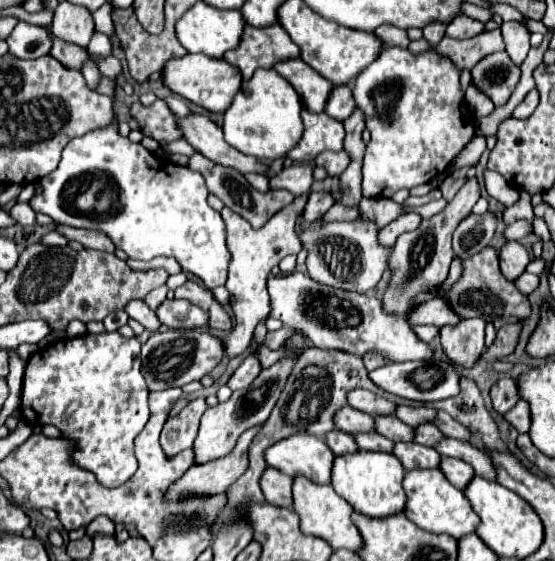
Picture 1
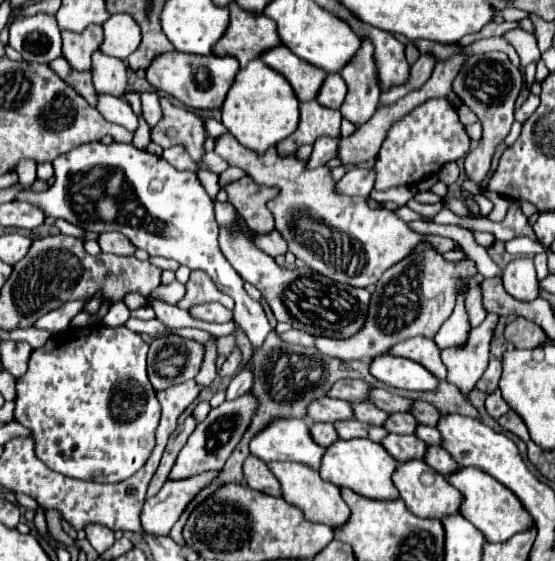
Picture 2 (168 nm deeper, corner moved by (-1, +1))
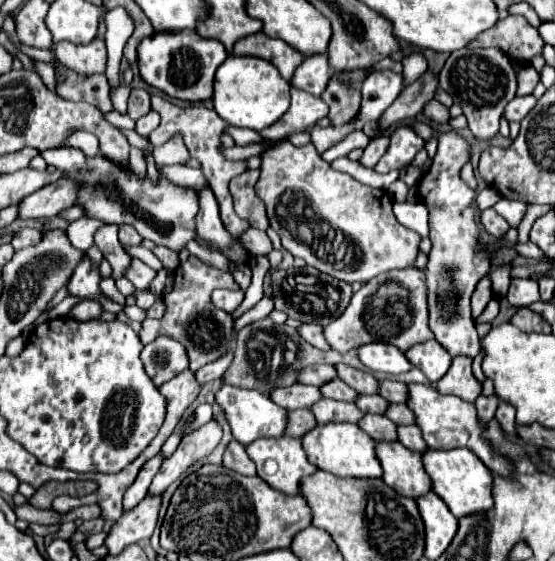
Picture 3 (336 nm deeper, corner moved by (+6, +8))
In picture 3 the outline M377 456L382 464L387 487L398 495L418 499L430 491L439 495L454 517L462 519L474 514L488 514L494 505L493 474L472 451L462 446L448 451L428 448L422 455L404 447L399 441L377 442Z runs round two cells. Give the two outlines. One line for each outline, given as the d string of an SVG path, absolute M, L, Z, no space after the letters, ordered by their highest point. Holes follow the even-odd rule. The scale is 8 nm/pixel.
M399 441L377 442L377 456L383 469L381 479L387 487L392 488L398 495L415 500L433 491L432 478L429 478L428 473L426 473L420 453L404 447Z
M464 446L448 451L428 448L422 454L422 462L429 478L432 478L433 493L444 500L448 510L458 520L474 514L488 514L488 511L492 511L493 474L472 451Z

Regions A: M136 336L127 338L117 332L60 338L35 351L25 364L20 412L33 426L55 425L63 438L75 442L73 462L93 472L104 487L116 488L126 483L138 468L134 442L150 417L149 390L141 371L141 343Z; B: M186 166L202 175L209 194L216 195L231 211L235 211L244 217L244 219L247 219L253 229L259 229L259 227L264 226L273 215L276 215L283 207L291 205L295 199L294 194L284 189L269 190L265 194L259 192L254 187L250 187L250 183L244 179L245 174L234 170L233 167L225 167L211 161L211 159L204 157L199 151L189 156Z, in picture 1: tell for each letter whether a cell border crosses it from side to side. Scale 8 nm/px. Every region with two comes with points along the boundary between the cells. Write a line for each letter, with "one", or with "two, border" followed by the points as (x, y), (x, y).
A: one
B: one

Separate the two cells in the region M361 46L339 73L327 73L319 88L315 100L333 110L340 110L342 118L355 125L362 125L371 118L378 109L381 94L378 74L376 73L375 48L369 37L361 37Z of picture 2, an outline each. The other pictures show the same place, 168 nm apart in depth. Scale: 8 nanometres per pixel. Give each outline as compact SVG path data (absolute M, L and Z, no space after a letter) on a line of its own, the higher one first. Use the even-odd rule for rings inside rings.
M361 37L361 44L351 61L338 73L348 88L340 112L342 118L355 125L365 124L375 114L381 94L374 45L369 37Z
M327 73L315 100L317 100L321 106L325 106L325 108L340 110L347 91L347 83L343 81L340 74Z

